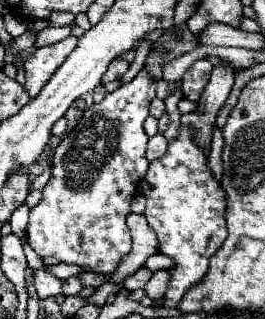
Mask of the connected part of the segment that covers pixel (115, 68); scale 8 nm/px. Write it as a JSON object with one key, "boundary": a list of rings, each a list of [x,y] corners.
{"boundary":[[[117,57],[117,59],[109,65],[107,73],[103,75],[103,83],[109,83],[109,81],[115,81],[115,79],[121,79],[121,77],[127,73],[127,69],[129,69],[129,63],[127,63],[123,57]]]}

